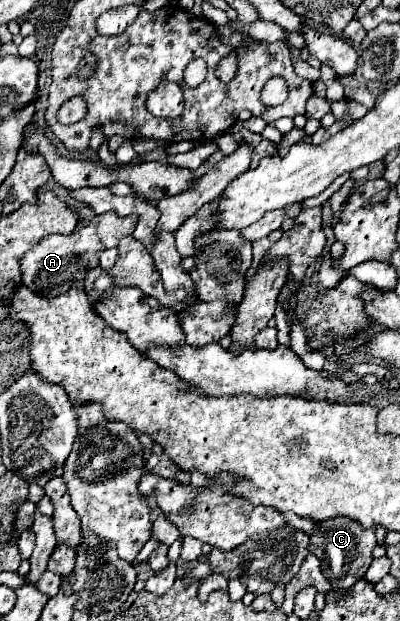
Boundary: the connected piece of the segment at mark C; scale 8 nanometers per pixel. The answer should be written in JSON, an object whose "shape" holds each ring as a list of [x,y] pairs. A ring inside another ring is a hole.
{"shape":[[[326,518],[316,522],[314,532],[310,534],[310,552],[320,560],[322,574],[326,574],[334,590],[348,590],[354,582],[362,580],[368,566],[372,564],[372,548],[376,546],[374,528],[362,528],[352,518]]]}

